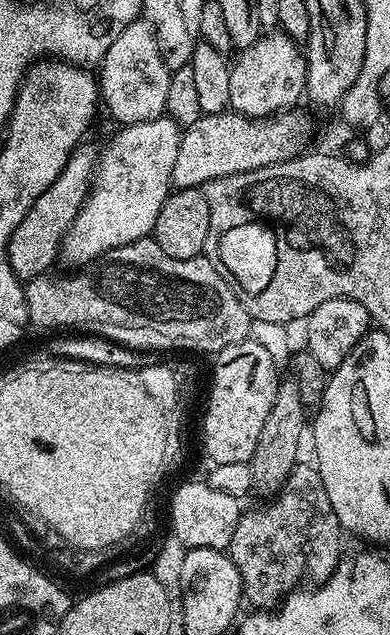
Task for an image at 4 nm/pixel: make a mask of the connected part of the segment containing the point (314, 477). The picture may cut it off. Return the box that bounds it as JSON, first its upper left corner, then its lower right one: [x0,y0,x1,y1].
[230,462,342,610]

